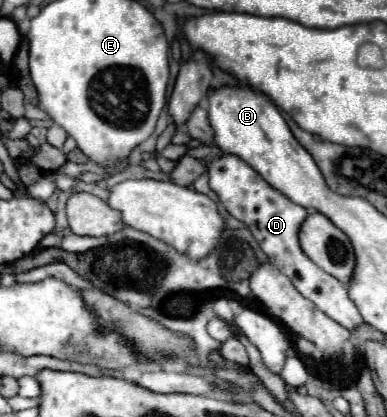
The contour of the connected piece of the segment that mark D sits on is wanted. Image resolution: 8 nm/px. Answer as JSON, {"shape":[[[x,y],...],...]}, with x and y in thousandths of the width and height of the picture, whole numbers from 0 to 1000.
{"shape":[[[579,369],[574,379],[543,388],[537,422],[543,422],[537,441],[563,465],[579,499],[605,523],[630,532],[641,547],[661,547],[646,556],[656,561],[677,604],[729,657],[739,657],[755,671],[755,681],[786,715],[806,719],[837,753],[848,753],[858,767],[879,772],[899,791],[915,791],[920,782],[935,777],[935,758],[925,739],[915,734],[915,724],[904,719],[899,691],[884,676],[873,676],[863,662],[822,643],[775,595],[770,552],[796,518],[791,499],[760,489],[749,475],[708,456],[656,403],[646,403],[630,384],[599,369]]]}

